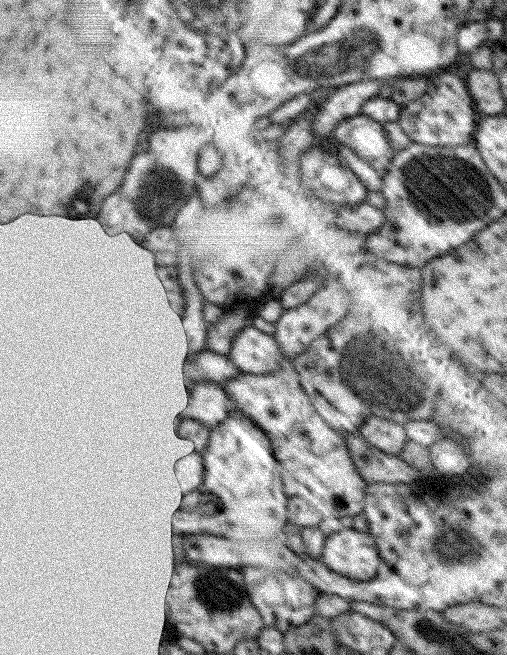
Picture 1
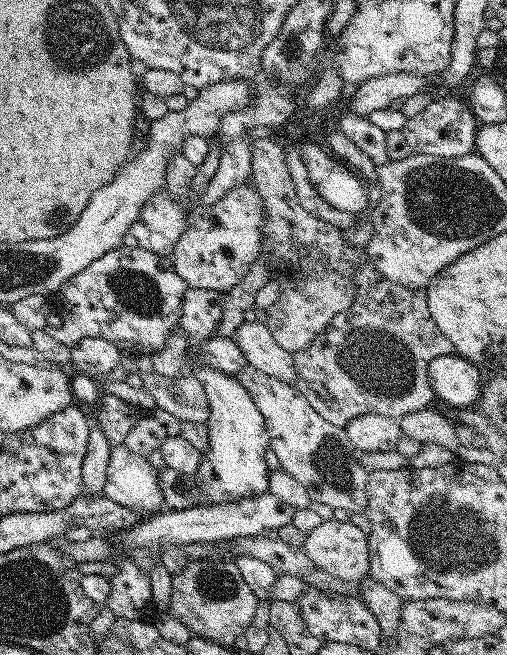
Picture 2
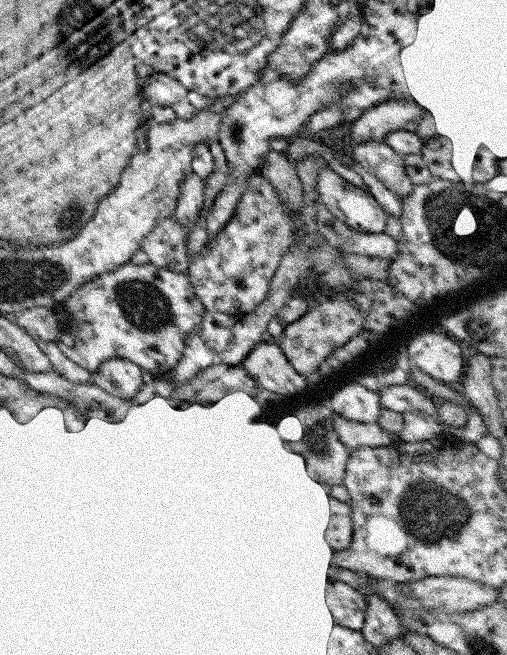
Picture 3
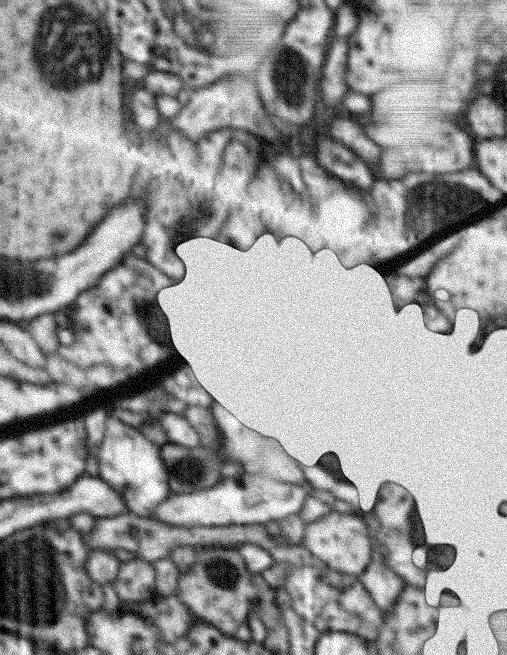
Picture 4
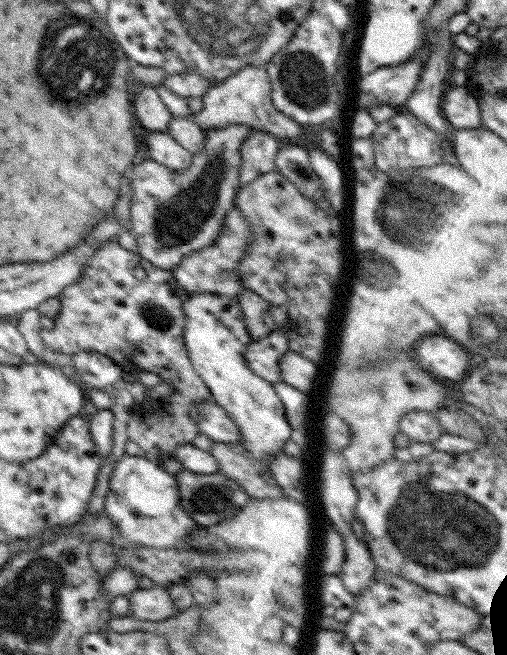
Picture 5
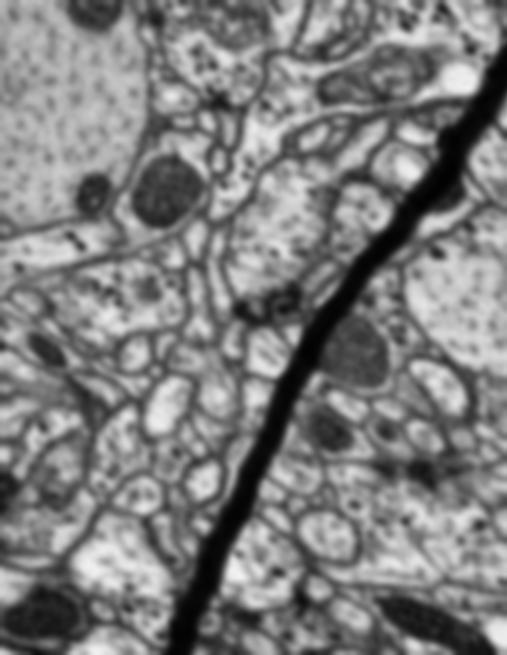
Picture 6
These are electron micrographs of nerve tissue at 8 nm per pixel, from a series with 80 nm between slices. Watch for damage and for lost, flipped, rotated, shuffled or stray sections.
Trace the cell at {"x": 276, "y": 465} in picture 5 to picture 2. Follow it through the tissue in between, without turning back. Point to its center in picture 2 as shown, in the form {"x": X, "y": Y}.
{"x": 283, "y": 485}

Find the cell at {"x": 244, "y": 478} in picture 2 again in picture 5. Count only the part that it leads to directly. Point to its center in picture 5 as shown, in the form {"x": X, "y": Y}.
{"x": 216, "y": 333}

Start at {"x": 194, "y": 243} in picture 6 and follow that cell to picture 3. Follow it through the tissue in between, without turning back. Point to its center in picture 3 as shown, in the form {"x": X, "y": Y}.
{"x": 191, "y": 200}

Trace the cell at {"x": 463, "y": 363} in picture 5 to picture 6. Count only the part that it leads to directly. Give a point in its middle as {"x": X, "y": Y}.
{"x": 439, "y": 381}

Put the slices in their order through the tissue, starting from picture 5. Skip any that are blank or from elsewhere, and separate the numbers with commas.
5, 4, 2, 3, 1, 6

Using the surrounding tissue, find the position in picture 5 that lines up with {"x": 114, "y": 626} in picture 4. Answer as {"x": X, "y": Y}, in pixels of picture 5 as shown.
{"x": 120, "y": 647}

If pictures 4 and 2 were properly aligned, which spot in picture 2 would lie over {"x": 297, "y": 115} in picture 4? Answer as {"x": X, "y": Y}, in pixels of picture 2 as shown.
{"x": 298, "y": 99}

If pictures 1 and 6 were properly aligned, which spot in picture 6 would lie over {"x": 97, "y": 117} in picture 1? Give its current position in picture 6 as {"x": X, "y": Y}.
{"x": 100, "y": 113}

